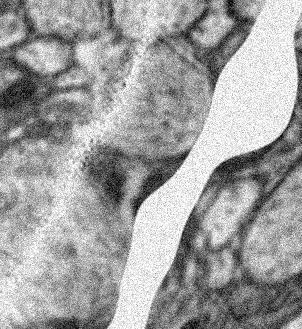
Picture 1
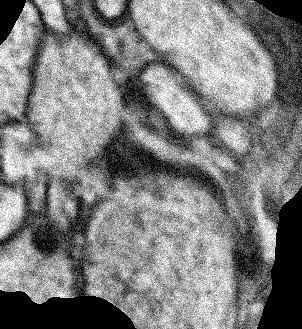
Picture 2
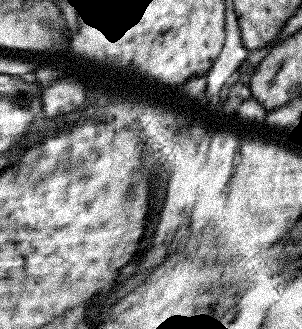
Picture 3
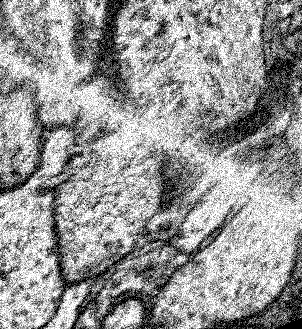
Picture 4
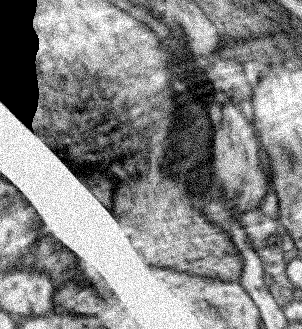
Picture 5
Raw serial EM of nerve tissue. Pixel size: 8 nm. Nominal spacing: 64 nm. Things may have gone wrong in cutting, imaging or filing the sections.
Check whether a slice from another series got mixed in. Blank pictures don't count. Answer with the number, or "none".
none

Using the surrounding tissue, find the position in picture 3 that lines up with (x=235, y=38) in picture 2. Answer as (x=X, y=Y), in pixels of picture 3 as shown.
(x=298, y=183)

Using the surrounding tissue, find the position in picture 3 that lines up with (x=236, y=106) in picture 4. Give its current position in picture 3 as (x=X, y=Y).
(x=119, y=241)

